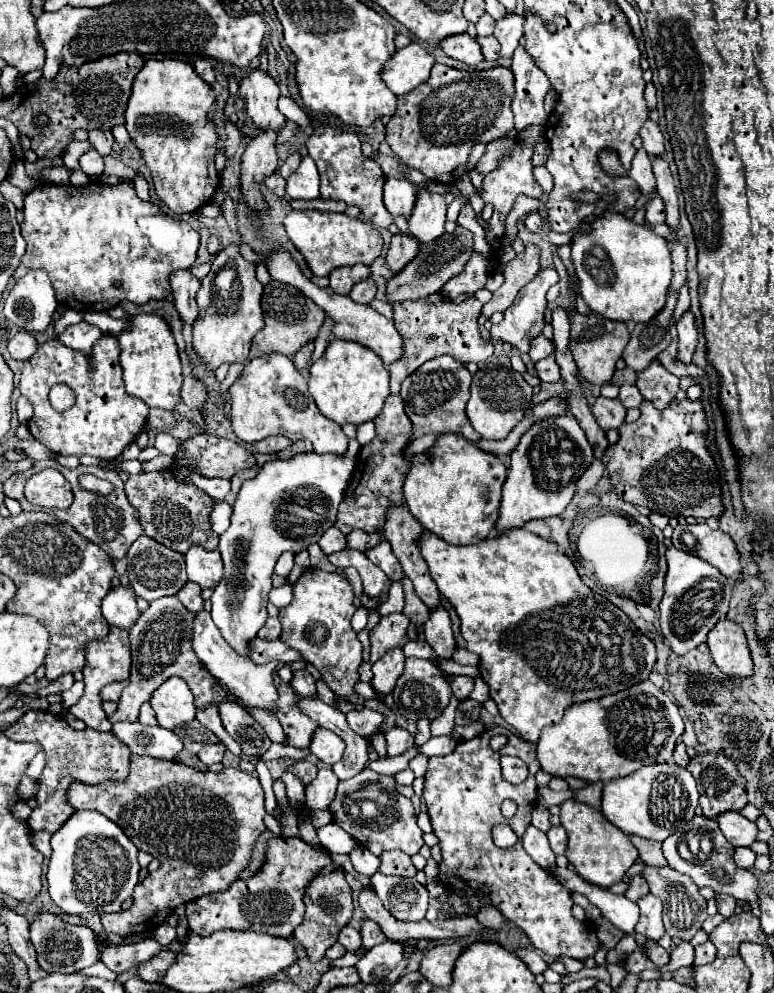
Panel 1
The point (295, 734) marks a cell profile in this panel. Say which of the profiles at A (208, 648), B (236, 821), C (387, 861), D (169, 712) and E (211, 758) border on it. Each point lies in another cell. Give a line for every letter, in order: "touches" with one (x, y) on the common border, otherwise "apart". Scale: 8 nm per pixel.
A: touches (276, 698)
B: apart
C: apart
D: apart
E: apart

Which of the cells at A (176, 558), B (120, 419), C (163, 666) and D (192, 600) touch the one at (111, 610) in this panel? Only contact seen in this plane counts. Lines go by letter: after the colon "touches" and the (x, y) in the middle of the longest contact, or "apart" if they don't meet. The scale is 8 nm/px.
A: touches (133, 590)
B: apart
C: touches (135, 622)
D: apart

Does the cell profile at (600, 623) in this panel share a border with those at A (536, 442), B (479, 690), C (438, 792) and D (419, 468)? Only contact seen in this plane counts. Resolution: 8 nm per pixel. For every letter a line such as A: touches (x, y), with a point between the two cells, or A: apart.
A: touches (510, 528)
B: touches (486, 684)
C: touches (526, 739)
D: touches (453, 544)

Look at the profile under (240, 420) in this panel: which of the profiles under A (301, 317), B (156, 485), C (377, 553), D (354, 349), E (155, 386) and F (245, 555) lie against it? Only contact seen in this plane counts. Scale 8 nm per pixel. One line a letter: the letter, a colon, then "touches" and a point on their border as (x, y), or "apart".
A: touches (271, 352)
B: apart
C: apart
D: touches (317, 406)
E: apart
F: touches (331, 453)

